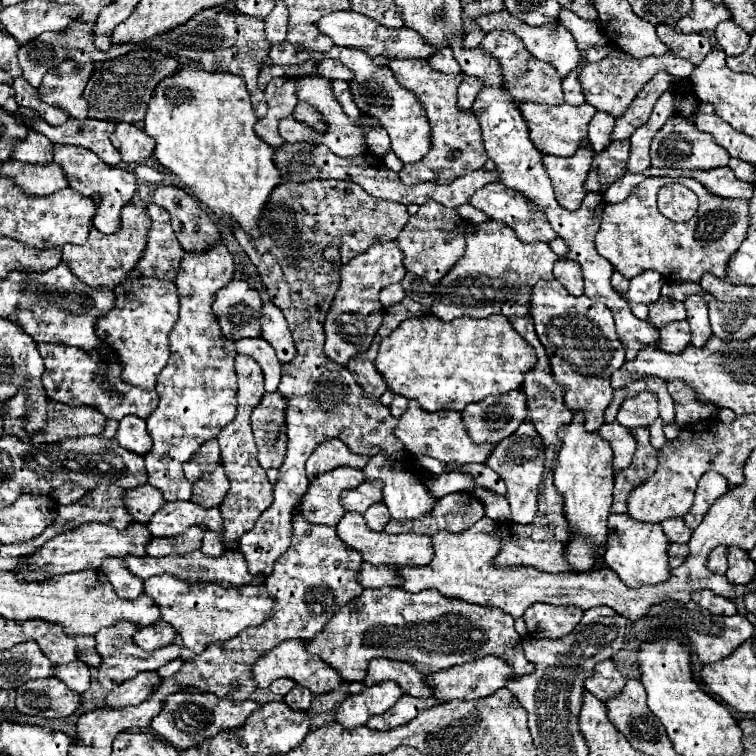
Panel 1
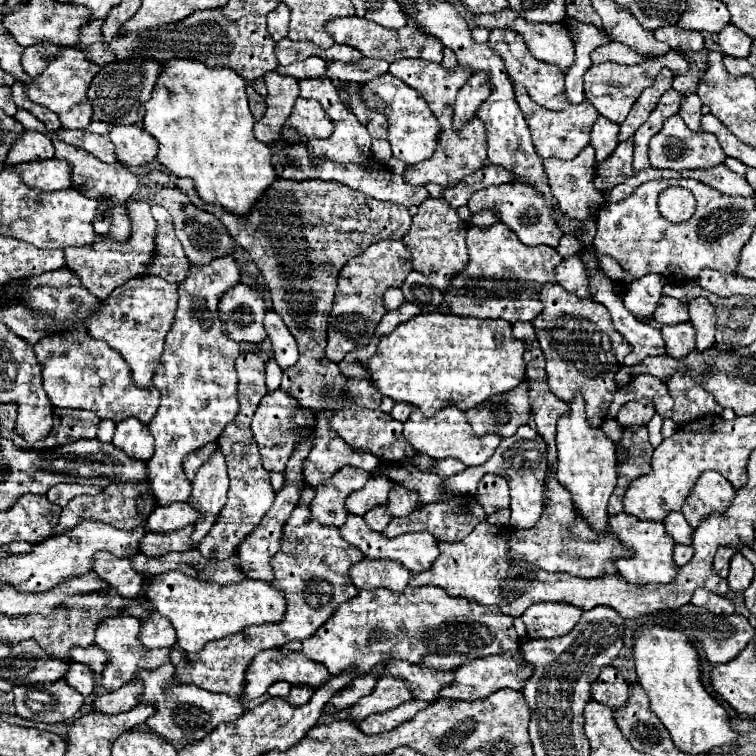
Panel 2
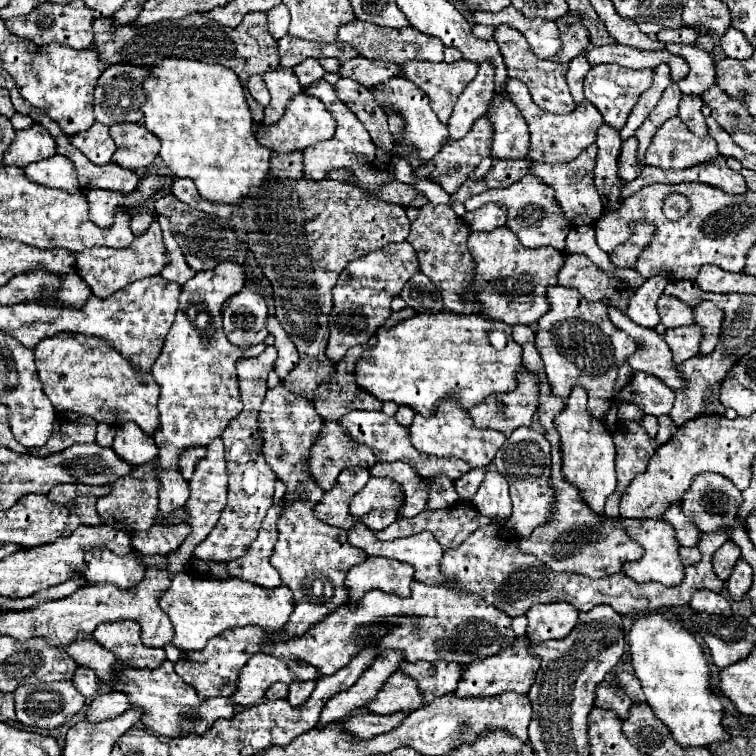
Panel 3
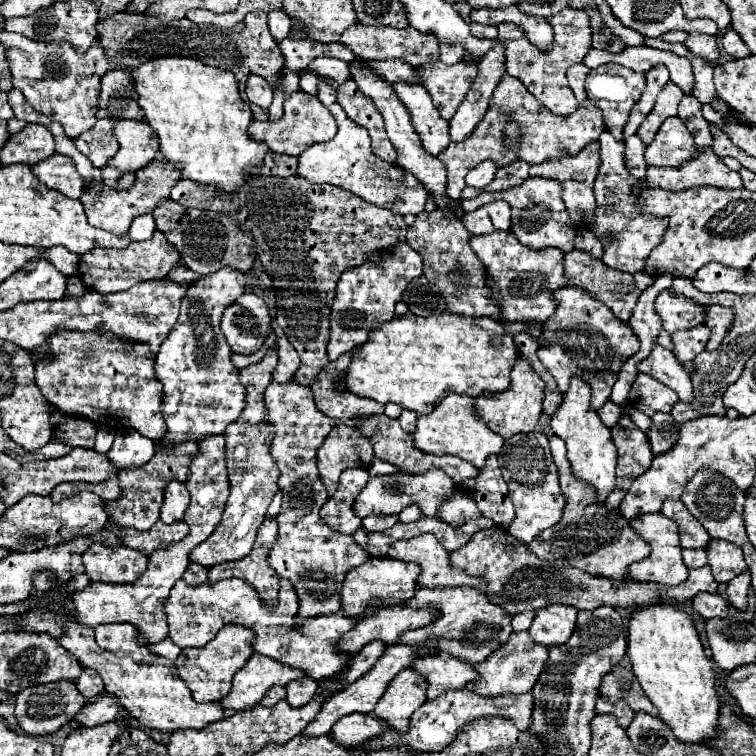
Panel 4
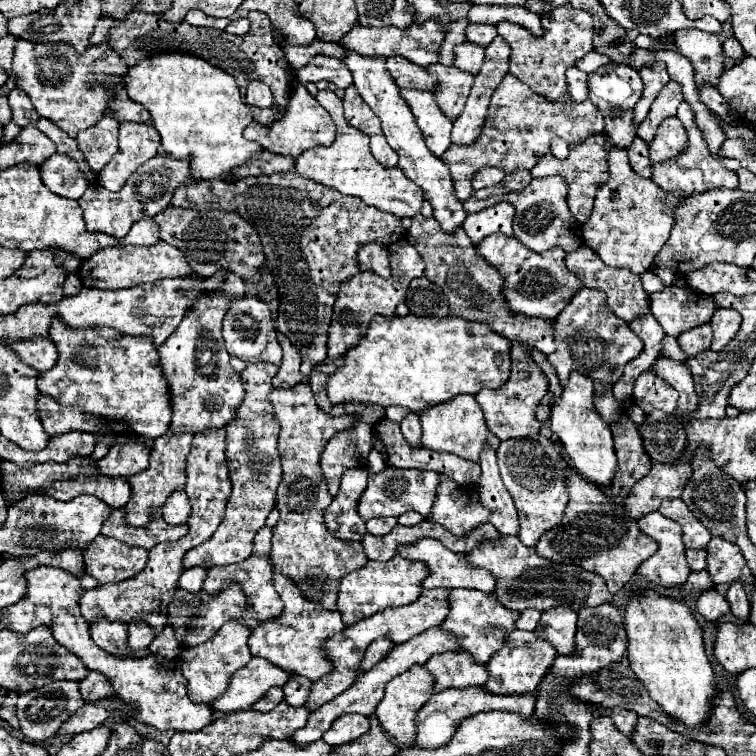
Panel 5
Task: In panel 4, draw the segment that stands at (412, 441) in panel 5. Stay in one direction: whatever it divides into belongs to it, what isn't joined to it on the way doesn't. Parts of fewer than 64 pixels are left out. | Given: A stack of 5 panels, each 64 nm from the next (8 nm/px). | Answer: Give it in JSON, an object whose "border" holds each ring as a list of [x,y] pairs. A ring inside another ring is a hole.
{"border":[[[402,410],[402,416],[398,420],[400,420],[400,426],[404,428],[404,432],[412,434],[412,430],[416,430],[416,416],[418,414],[412,410]]]}

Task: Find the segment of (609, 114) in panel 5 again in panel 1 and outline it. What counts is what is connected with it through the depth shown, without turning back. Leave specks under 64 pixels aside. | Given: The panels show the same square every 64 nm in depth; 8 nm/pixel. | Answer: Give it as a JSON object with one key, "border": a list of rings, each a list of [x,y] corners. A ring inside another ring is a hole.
{"border":[[[614,52],[608,58],[600,60],[598,64],[586,64],[580,72],[580,84],[588,104],[592,104],[600,112],[608,112],[610,116],[620,118],[624,110],[630,106],[630,102],[636,98],[636,94],[644,88],[644,84],[652,80],[652,76],[660,70],[668,70],[674,78],[690,78],[694,64],[680,56],[672,56],[672,52],[666,52],[664,56],[648,56],[640,60]]]}

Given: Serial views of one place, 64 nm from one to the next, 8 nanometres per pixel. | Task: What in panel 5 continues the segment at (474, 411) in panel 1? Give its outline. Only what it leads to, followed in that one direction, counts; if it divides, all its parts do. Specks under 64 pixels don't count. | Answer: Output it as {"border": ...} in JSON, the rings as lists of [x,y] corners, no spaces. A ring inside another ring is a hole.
{"border":[[[518,342],[512,344],[510,362],[512,362],[510,378],[502,388],[480,390],[474,396],[476,402],[480,404],[482,412],[484,412],[484,420],[486,420],[488,430],[494,436],[498,436],[500,440],[524,438],[524,436],[538,434],[540,432],[540,422],[536,420],[534,412],[536,412],[536,406],[540,404],[540,400],[544,398],[544,394],[548,392],[548,378],[544,376],[540,366],[536,366],[536,362],[532,360],[532,354],[528,352],[528,348],[524,344],[518,344]]]}

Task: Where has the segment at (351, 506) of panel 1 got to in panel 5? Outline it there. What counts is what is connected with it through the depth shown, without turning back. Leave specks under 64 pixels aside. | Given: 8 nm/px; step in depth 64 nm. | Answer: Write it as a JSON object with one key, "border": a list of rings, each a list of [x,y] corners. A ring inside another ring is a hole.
{"border":[[[386,466],[378,474],[368,476],[368,488],[364,490],[360,502],[358,502],[358,514],[364,520],[380,518],[380,516],[402,516],[408,510],[414,510],[422,516],[428,516],[436,498],[436,486],[438,486],[438,472],[416,472],[410,468],[392,468]]]}

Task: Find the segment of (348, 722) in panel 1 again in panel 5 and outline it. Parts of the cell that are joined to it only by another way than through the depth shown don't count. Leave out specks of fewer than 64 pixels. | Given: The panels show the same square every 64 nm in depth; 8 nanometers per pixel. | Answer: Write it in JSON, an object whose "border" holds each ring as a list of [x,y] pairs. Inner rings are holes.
{"border":[[[412,666],[402,676],[396,676],[386,684],[386,694],[384,694],[382,702],[376,708],[376,716],[378,716],[380,724],[382,724],[382,728],[394,740],[398,740],[404,748],[414,742],[414,736],[416,736],[414,718],[416,718],[416,712],[430,700],[432,690],[434,690],[434,682],[436,682],[434,676],[424,666]]]}

